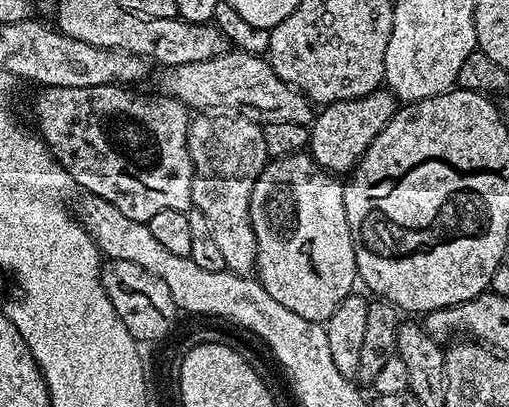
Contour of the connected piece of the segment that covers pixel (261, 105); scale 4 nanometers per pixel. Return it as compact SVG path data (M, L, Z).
M236 49L224 51L219 57L211 57L211 61L195 61L191 65L168 68L167 73L161 79L160 90L197 113L213 113L218 109L229 109L225 107L237 107L233 109L250 107L251 110L258 111L261 115L269 115L265 117L270 120L291 121L291 125L304 127L312 124L315 114L314 104L310 103L309 98L291 84L282 81L275 73L275 69L271 69L268 58Z

